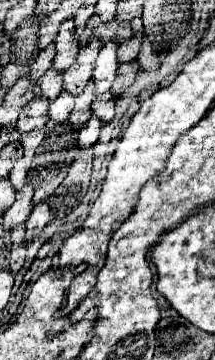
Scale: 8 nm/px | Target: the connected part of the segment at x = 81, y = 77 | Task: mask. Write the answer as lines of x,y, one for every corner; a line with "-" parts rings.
98,35
90,37
86,41
86,45
78,51
76,63
72,67
68,67
68,71
64,71
64,91
72,93
72,95
80,95
84,91
86,83
92,79
94,61
96,61
100,47
102,47
102,43
100,43

